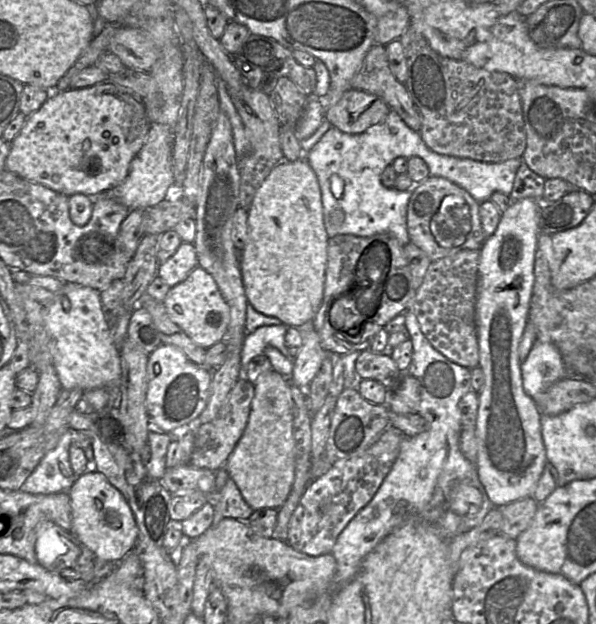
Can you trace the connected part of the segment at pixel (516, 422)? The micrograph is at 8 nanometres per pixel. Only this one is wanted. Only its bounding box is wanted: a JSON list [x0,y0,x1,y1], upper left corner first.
[475,198,548,507]

